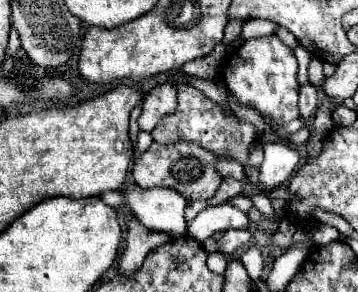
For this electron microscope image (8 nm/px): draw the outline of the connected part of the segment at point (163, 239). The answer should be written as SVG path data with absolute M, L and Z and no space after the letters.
M132 214L126 216L126 248L122 252L122 258L118 262L118 274L122 276L132 276L134 272L138 272L138 268L142 266L146 254L152 248L158 248L162 244L166 244L170 238L166 234L156 234L152 230L148 230L146 226L140 224L140 220L136 220Z

